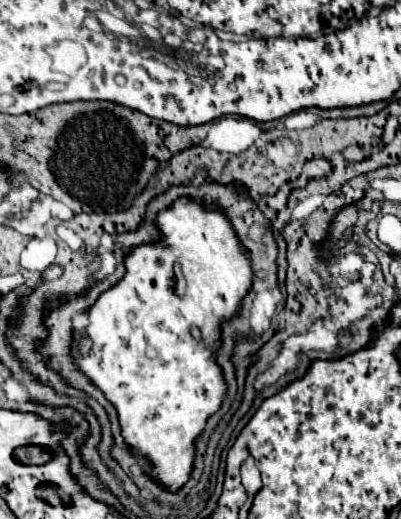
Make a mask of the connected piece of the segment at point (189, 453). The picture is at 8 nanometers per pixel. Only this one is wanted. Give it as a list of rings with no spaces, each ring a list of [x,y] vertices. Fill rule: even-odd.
[[[178,197],[170,207],[158,211],[154,223],[160,231],[160,241],[132,247],[124,255],[124,277],[100,293],[96,303],[86,311],[90,323],[86,327],[90,347],[86,351],[74,351],[74,365],[116,407],[124,443],[132,449],[134,455],[150,459],[150,473],[156,475],[152,479],[156,479],[162,489],[176,493],[188,483],[192,475],[196,437],[204,431],[208,417],[220,409],[228,391],[224,371],[214,357],[216,349],[220,347],[220,325],[240,313],[254,274],[250,267],[250,251],[242,247],[232,223],[222,209],[208,209],[206,205],[188,197]],[[176,253],[184,255],[180,257],[180,263],[188,283],[186,297],[178,297],[174,293]],[[192,325],[200,329],[200,339],[190,335]]]

